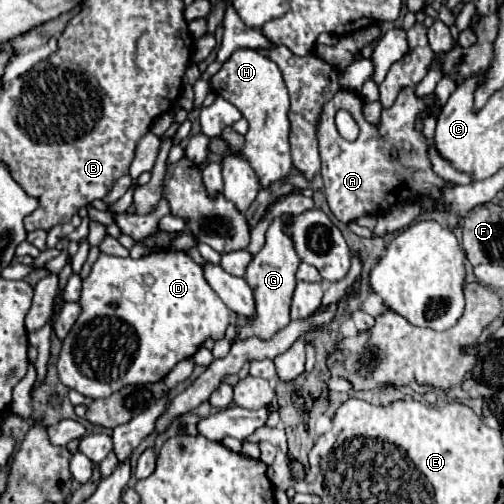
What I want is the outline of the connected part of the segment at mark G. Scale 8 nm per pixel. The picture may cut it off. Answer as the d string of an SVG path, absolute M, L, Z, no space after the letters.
M279 215L271 221L265 237L265 245L263 249L251 259L247 273L245 273L245 281L251 285L253 293L255 293L255 317L239 331L239 335L232 339L231 343L247 339L251 335L255 337L271 337L273 333L277 333L279 329L283 329L289 323L289 307L291 307L291 297L297 285L295 273L297 267L301 263L299 255L295 253L295 245L291 241L291 237L287 233L283 233L283 225L289 223L289 215Z

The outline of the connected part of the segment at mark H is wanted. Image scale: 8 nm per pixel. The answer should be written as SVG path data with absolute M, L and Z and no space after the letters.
M239 49L235 51L221 67L217 75L211 77L213 91L227 101L231 101L243 117L249 121L249 131L245 135L243 157L253 167L261 189L271 187L277 181L283 181L291 173L291 155L289 155L289 121L287 121L287 105L289 93L279 73L279 67L267 57L259 55L255 49Z

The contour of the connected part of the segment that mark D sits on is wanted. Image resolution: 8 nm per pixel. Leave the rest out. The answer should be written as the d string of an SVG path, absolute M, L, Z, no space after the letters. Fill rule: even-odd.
M161 249L139 259L121 259L101 253L93 263L89 277L83 279L81 307L83 313L71 327L69 335L63 339L63 349L57 367L61 383L69 389L79 391L87 399L109 397L111 393L127 385L145 385L161 381L179 361L193 357L207 337L213 337L215 341L223 339L227 325L233 325L237 319L237 313L231 313L231 309L227 309L219 295L211 289L203 275L203 269L185 251L175 249ZM127 279L143 283L147 291L145 303L133 305L129 299L123 297L123 283ZM113 301L119 305L117 309L111 307Z

